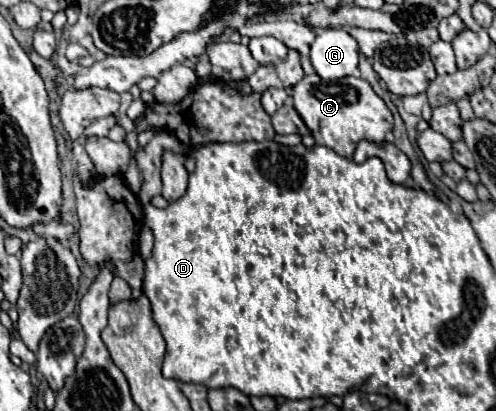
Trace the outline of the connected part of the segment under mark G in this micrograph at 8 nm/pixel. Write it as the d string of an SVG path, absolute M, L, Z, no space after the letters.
M323 29L311 43L309 59L321 79L337 81L355 73L359 47L345 29Z

